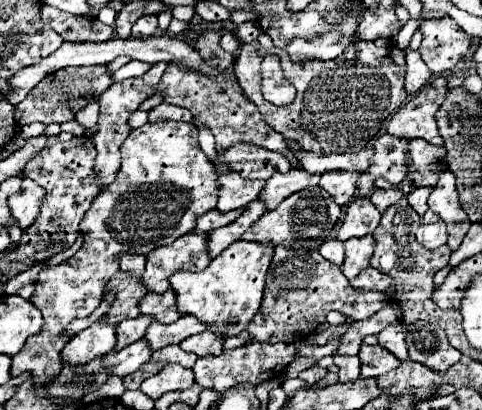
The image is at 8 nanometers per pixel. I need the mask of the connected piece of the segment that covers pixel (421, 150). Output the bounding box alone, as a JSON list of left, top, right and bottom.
[377,139,447,195]

